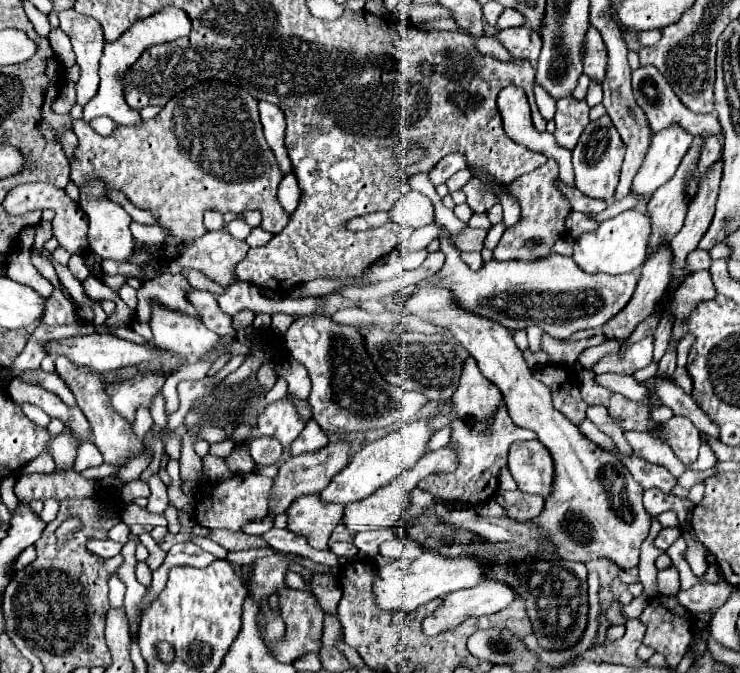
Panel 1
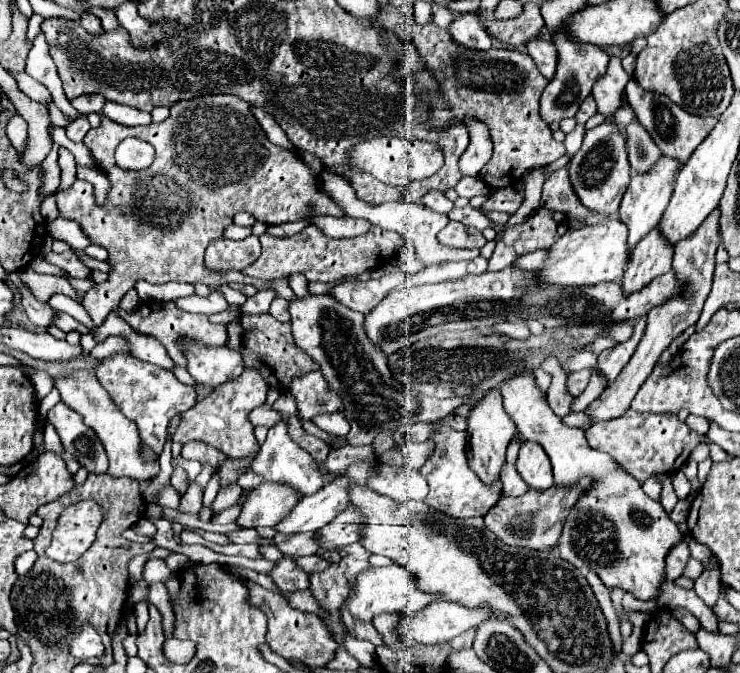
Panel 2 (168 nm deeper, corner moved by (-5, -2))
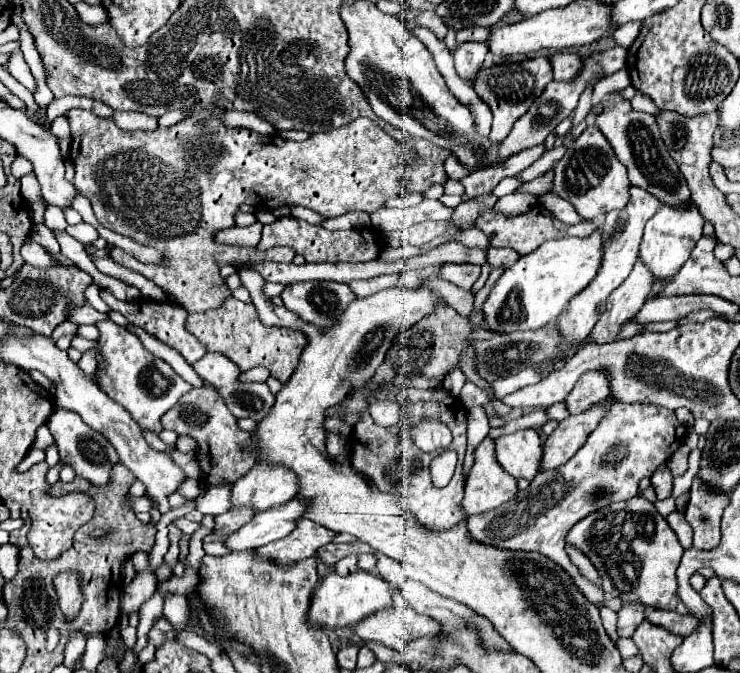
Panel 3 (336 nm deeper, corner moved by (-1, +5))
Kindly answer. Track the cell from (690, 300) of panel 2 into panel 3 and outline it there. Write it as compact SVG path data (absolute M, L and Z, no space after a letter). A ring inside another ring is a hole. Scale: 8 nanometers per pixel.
M607 397L597 409L589 413L581 413L577 417L569 415L565 421L561 421L557 429L545 439L539 471L549 471L567 463L581 449L589 433L597 427L599 419L605 415L605 409L609 407L611 401L613 397Z

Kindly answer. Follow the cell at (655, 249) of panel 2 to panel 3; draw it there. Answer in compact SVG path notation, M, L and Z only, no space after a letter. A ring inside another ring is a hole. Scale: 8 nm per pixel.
M637 261L633 273L619 285L607 301L607 311L601 315L589 339L593 343L611 343L619 337L623 325L633 321L645 303L645 293L649 293L649 269Z

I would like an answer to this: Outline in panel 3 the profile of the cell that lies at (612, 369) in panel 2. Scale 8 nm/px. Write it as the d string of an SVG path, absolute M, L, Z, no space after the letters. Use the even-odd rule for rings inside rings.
M585 373L563 403L571 415L577 415L593 409L605 401L605 397L609 397L609 381L605 381L605 373Z

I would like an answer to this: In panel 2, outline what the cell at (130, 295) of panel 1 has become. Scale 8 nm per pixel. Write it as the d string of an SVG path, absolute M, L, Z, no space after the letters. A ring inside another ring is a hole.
M131 288L131 290L123 296L123 300L121 300L121 304L119 304L119 306L121 306L125 312L131 312L131 310L135 310L135 308L139 306L139 302L141 302L141 300L139 300L137 290L135 290L135 288Z

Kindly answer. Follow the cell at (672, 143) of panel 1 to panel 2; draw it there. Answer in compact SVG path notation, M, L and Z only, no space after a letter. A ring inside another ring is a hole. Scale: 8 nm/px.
M661 156L657 160L657 164L653 164L653 168L649 168L649 172L635 174L631 178L631 184L625 192L621 208L619 208L621 222L625 222L629 228L629 248L635 248L637 240L641 240L641 236L645 236L645 232L649 232L651 228L655 228L659 224L661 212L665 212L665 204L669 204L669 196L673 194L673 180L675 180L679 168L681 168L681 162L677 162L669 156Z

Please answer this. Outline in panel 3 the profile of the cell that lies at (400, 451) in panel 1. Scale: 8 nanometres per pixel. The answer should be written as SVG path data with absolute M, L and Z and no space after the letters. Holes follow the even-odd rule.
M295 497L285 505L271 509L269 513L257 513L247 525L231 533L223 541L223 545L229 551L247 551L283 539L295 529L297 519L301 519L301 513L303 513L303 501Z

